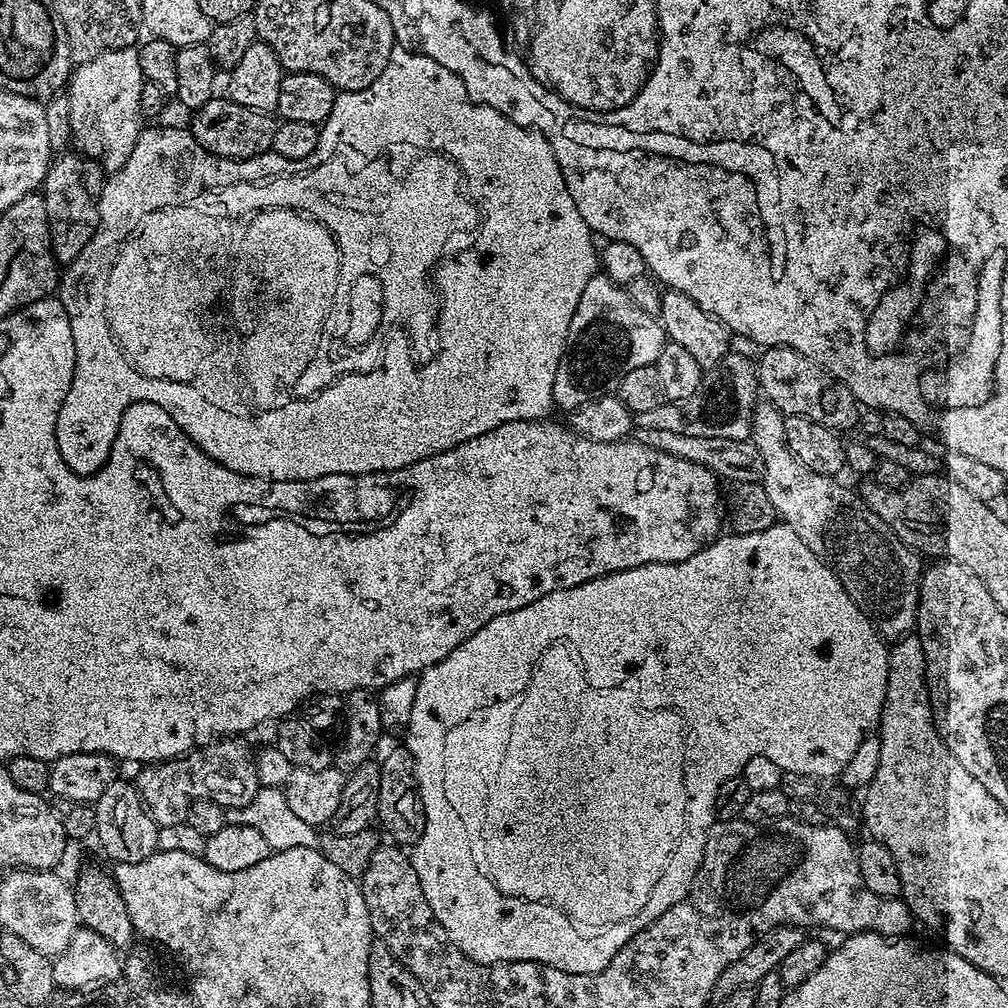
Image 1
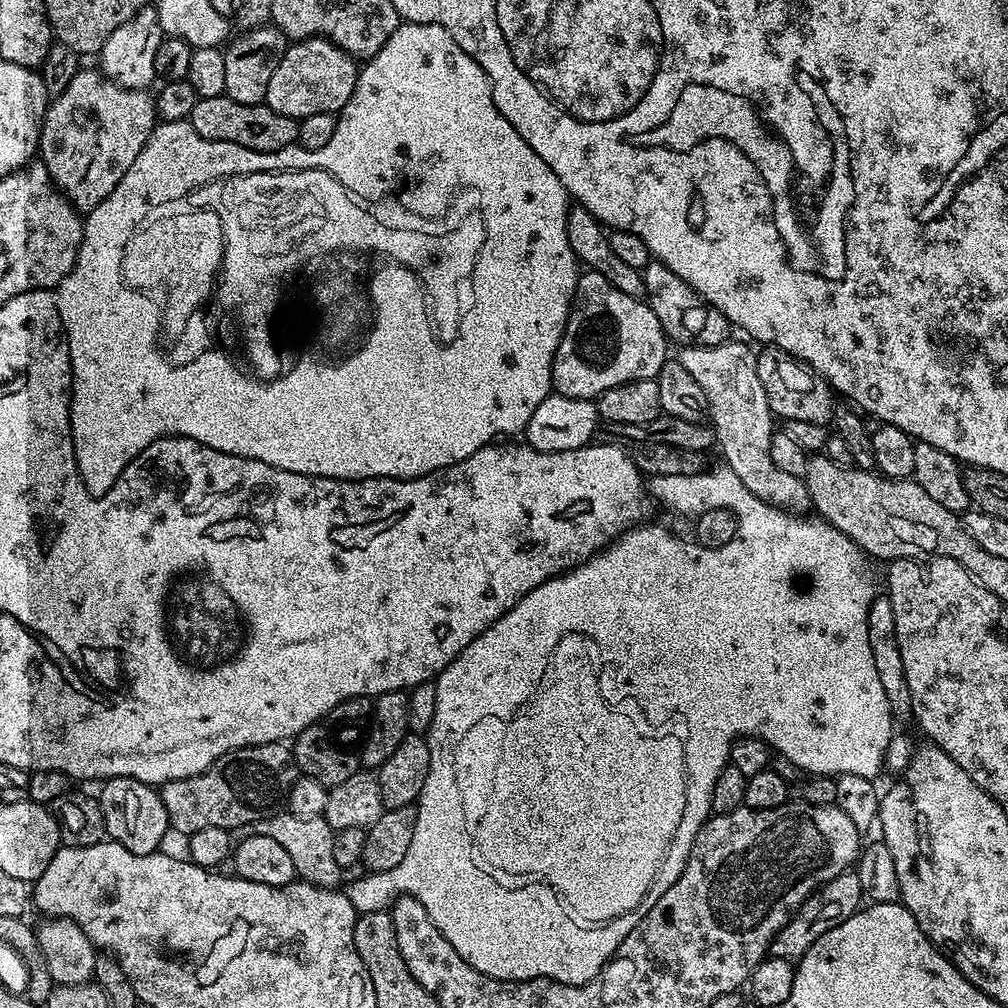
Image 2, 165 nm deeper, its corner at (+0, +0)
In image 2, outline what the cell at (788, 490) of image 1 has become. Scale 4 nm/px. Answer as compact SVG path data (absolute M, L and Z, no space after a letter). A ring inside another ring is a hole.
M729 342L697 348L684 346L679 349L678 358L706 394L710 427L716 433L716 444L724 455L723 463L738 474L751 494L793 514L807 513L810 501L803 479L786 474L786 470L778 470L770 458L774 417L766 390L762 390L762 381L758 378L756 352L744 344Z

